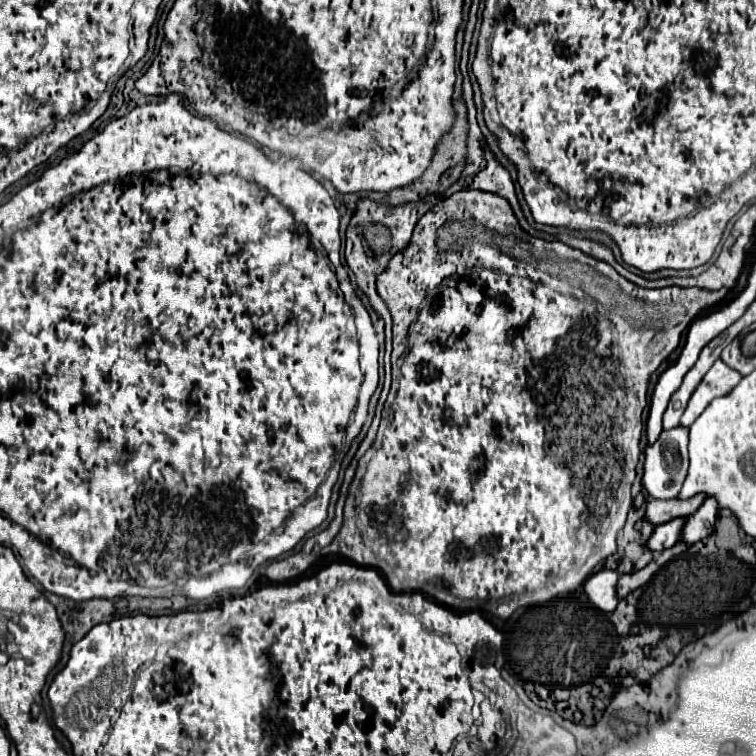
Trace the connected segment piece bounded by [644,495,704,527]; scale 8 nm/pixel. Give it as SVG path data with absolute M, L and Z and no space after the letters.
M696 495L692 499L686 501L678 501L678 499L668 499L668 501L648 501L646 503L646 521L650 521L654 527L676 519L676 517L688 517L692 515L704 501L704 495Z

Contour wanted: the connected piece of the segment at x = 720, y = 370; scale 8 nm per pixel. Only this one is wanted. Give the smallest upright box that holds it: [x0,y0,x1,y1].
[680,359,742,427]

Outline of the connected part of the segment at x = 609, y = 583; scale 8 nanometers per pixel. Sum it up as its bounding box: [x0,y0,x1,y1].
[584,569,620,613]

